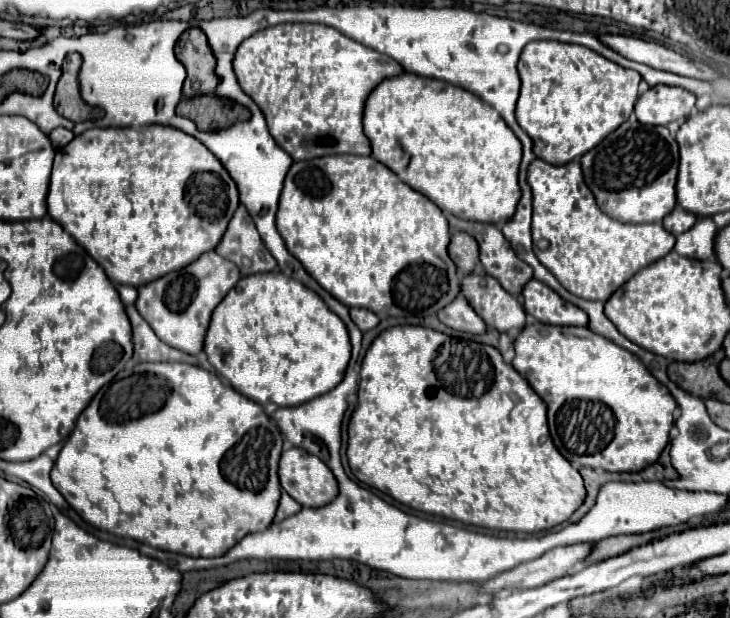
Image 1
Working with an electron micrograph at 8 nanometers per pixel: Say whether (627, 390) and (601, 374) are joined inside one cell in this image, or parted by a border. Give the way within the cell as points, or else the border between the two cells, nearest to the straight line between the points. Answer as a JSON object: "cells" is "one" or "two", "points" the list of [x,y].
{"cells":"one","points":[[616,380]]}

